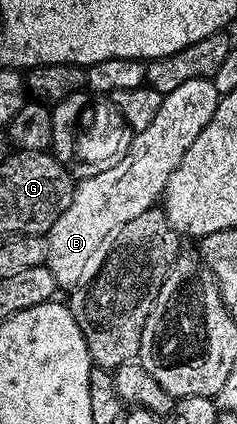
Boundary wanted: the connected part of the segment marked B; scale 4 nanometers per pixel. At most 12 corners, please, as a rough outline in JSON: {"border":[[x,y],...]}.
{"border":[[163,96],[116,167],[81,178],[48,234],[55,286],[98,276],[120,227],[159,204],[219,96]]}

